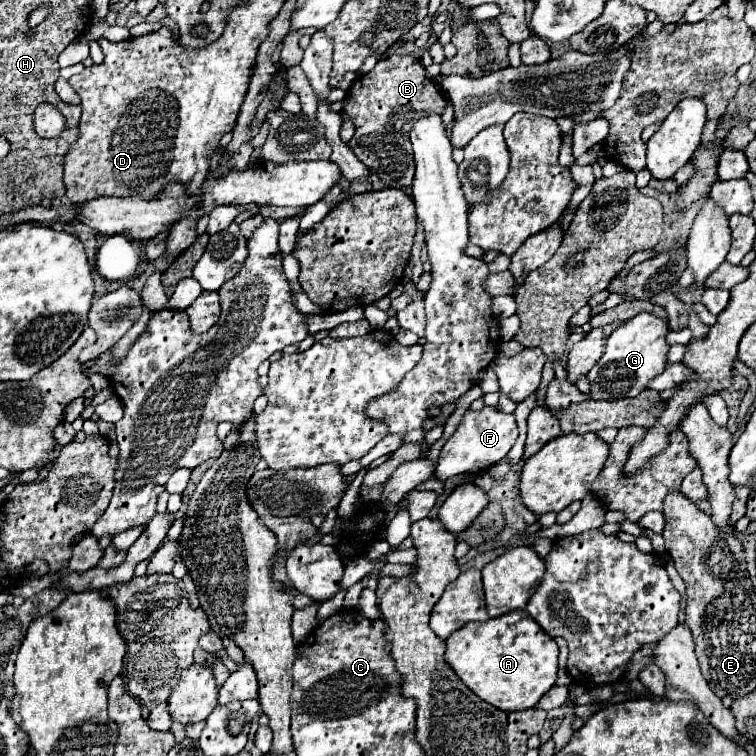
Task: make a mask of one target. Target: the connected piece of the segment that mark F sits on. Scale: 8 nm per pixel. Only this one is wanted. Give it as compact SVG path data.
M484 407L480 411L468 409L454 435L444 443L434 477L438 481L446 481L448 477L454 475L486 471L490 465L496 465L502 457L506 457L506 453L516 443L516 439L518 439L518 427L514 415L506 415L496 407Z

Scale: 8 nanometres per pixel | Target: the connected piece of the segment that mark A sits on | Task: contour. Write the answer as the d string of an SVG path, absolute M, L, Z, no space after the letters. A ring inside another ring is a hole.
M516 609L502 617L488 619L486 623L468 623L454 631L446 639L444 661L456 671L458 679L486 703L502 711L520 711L534 707L540 697L554 685L558 671L558 645L540 629L540 625L536 625L536 621L532 621L532 617L528 617L526 611Z

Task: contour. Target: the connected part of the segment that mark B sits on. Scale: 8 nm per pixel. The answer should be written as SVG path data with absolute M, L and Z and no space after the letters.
M408 53L380 59L370 73L358 75L342 103L342 113L348 115L356 127L356 133L348 143L350 149L370 171L378 173L386 187L408 187L414 181L414 155L410 147L414 121L424 113L442 115L446 107L454 107L440 85L426 77L420 59Z

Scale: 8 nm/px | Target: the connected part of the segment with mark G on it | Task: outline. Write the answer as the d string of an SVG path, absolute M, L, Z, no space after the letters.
M638 313L636 317L628 319L622 327L612 331L612 335L606 337L606 347L600 361L586 375L590 381L590 397L596 401L636 397L648 385L648 381L652 381L664 371L668 353L668 343L664 339L666 333L668 323L650 313Z

